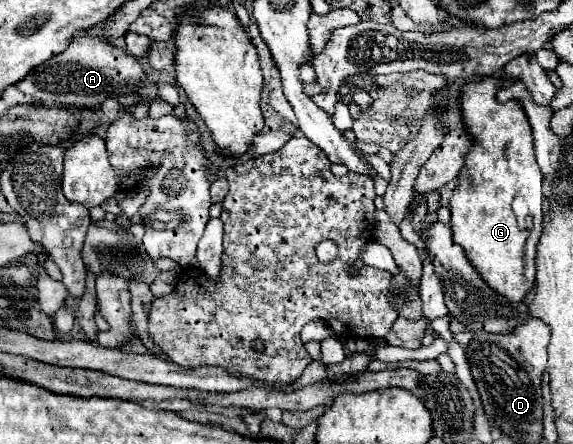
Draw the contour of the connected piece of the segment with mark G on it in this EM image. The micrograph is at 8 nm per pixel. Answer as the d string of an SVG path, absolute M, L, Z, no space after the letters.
M484 77L480 81L468 81L462 87L460 95L460 113L464 117L464 127L472 137L472 147L464 159L464 167L456 177L456 189L450 197L450 211L452 211L452 235L458 245L464 247L470 263L480 271L482 279L500 295L522 301L526 293L534 287L536 279L536 245L542 235L542 171L536 163L534 143L532 143L532 129L528 117L524 115L524 107L510 99L500 103L496 93L508 81L502 77Z

